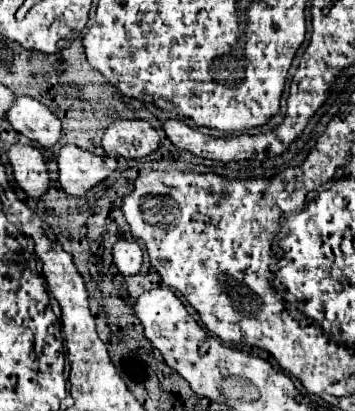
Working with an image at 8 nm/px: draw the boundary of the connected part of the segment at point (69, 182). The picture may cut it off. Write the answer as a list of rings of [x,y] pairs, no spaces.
[[[63,146],[59,152],[59,182],[61,188],[81,198],[91,188],[101,184],[117,170],[117,160],[109,156],[95,156],[77,146]]]

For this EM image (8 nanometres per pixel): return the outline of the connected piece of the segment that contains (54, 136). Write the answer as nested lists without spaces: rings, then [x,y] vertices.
[[[17,98],[7,112],[7,120],[17,132],[43,148],[51,148],[61,140],[61,120],[33,98]]]

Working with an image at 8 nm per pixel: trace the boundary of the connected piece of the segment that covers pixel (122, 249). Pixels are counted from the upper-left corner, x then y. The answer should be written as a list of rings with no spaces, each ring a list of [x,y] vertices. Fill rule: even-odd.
[[[119,240],[113,248],[113,258],[117,268],[121,270],[123,276],[131,276],[137,274],[141,268],[141,260],[143,260],[143,252],[139,248],[137,242],[129,242],[129,240]]]

